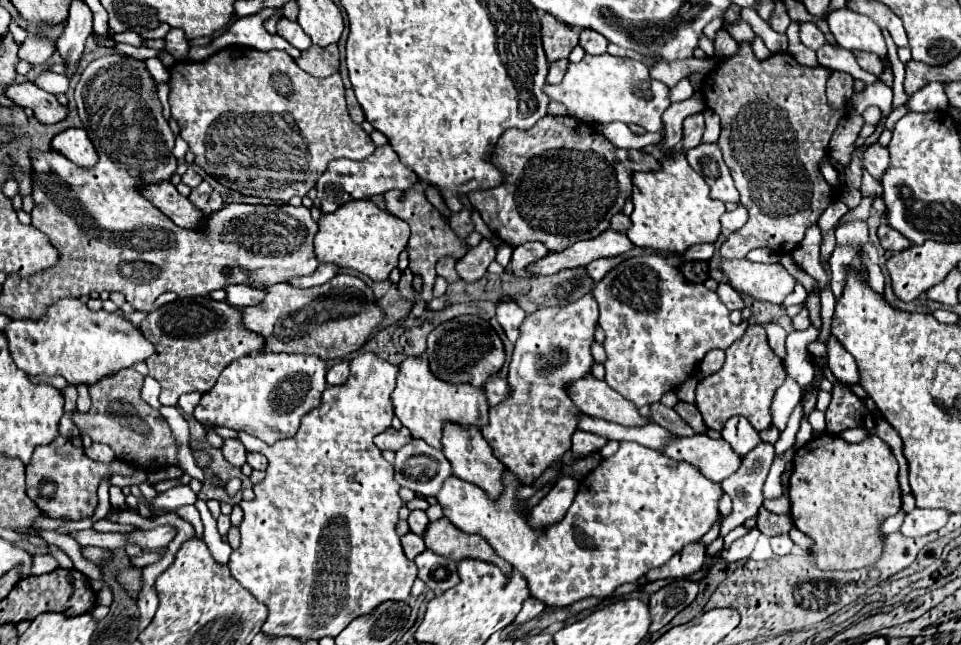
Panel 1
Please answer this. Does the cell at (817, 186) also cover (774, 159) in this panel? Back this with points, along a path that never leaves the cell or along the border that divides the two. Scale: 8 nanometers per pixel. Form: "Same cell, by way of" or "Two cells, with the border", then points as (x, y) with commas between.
Same cell, by way of (795, 173)

